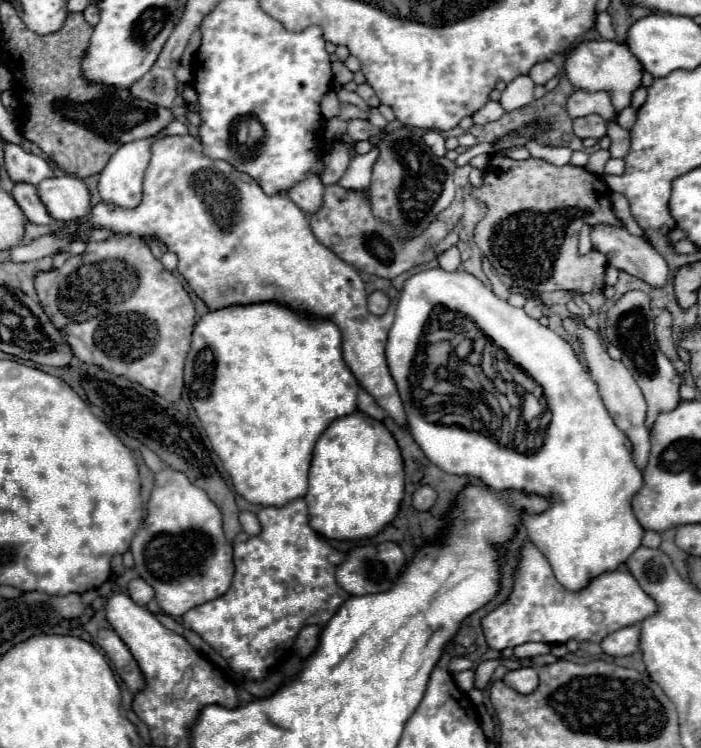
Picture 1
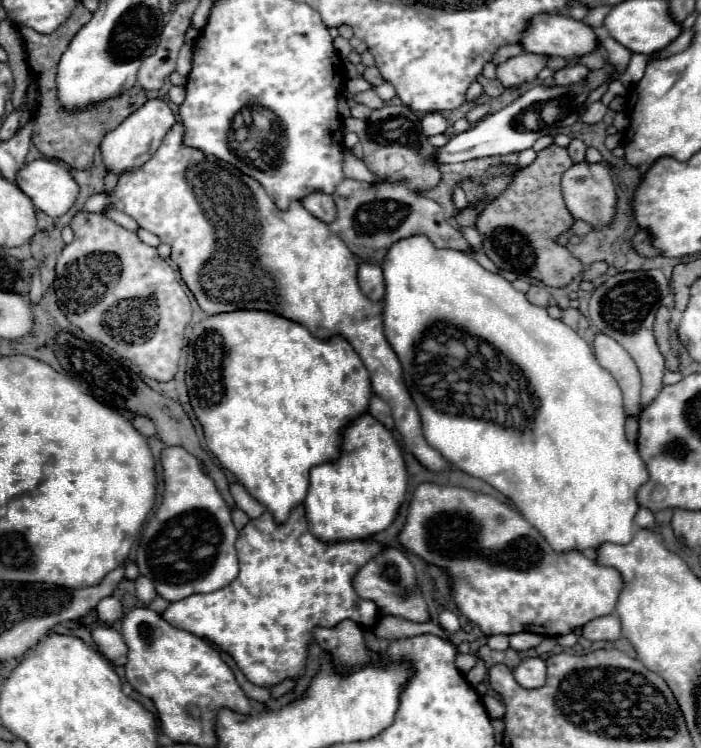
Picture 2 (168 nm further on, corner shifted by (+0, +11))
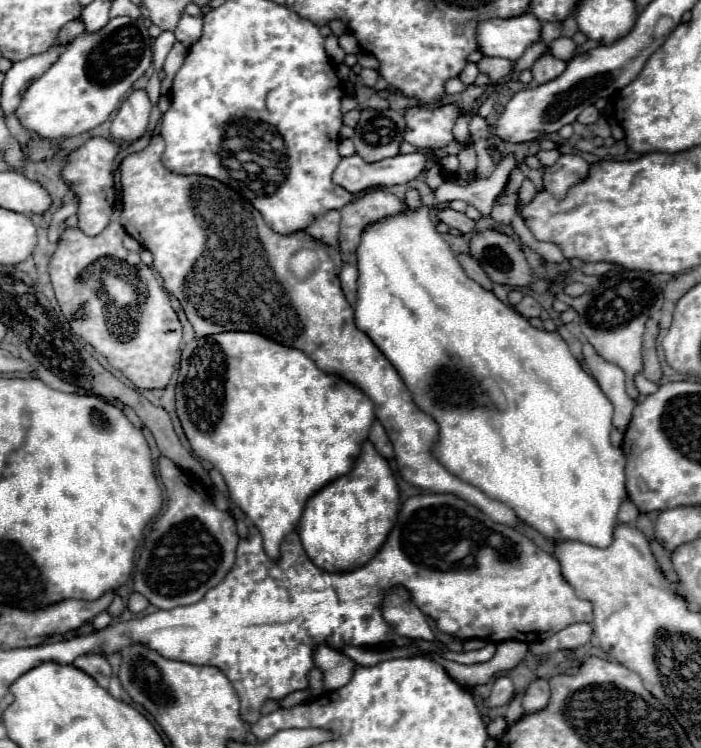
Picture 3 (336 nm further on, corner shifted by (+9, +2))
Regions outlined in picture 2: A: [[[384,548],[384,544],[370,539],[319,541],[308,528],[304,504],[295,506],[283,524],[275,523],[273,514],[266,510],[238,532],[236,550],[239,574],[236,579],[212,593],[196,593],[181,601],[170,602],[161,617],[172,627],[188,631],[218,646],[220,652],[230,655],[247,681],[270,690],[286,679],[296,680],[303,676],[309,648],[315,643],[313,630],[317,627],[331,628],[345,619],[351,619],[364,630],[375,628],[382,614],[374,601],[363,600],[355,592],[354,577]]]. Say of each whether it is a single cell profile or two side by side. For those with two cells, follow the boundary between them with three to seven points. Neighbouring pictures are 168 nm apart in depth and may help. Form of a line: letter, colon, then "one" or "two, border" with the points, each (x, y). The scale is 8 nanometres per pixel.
A: one

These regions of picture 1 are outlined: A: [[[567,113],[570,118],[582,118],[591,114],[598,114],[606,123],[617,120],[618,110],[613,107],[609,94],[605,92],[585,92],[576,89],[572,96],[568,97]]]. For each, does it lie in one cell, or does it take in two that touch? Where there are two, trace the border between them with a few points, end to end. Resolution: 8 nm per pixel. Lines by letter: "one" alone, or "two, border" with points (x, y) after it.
A: one

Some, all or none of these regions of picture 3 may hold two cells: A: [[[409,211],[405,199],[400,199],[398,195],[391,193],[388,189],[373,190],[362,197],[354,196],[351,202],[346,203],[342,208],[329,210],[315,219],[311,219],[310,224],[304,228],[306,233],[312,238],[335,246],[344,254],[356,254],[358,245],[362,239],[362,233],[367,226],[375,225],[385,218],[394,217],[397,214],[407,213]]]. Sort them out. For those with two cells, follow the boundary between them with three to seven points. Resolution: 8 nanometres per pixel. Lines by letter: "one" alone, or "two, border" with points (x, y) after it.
A: two, border (339, 209), (340, 221), (338, 225), (337, 246)

